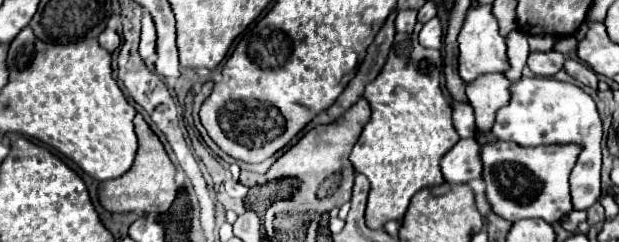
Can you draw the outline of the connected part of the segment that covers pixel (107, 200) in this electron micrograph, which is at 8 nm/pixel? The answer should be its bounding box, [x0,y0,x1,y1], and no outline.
[98,114,178,214]

